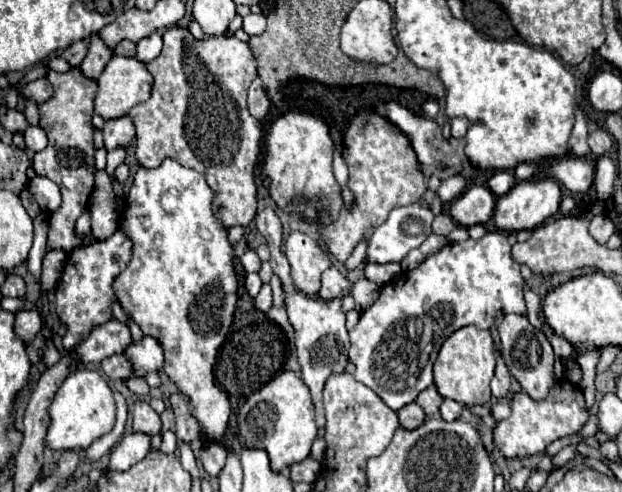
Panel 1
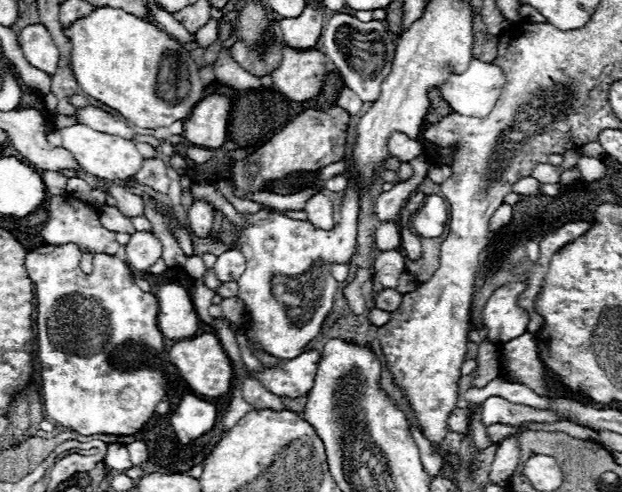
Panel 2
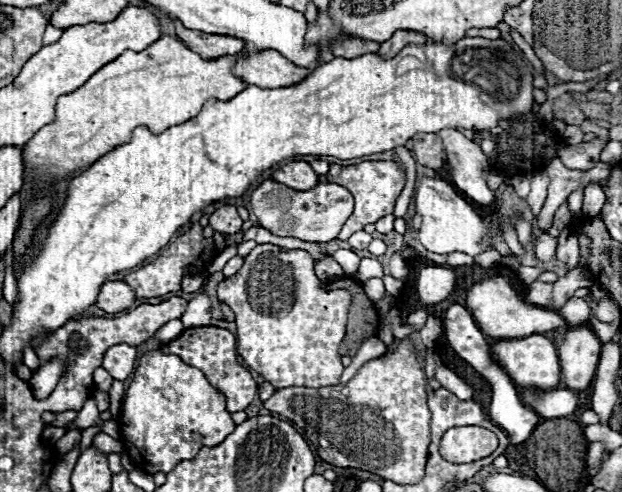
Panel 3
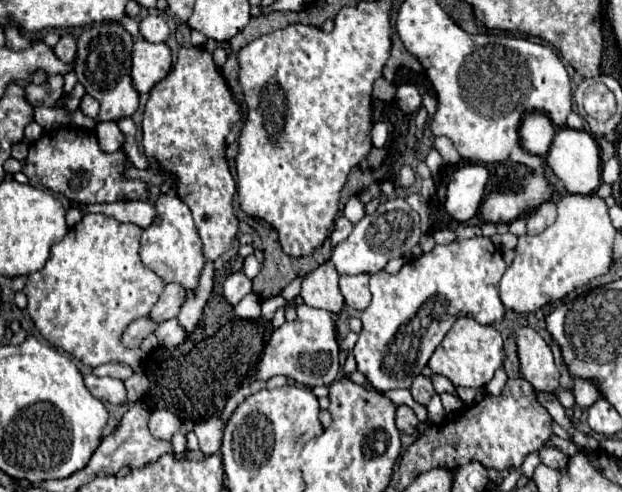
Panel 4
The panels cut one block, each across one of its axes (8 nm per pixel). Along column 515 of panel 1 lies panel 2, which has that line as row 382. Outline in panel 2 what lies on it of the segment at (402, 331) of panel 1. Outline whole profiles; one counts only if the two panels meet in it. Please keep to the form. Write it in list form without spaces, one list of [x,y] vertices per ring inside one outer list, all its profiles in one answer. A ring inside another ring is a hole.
[[[304,350],[300,356],[292,360],[280,358],[274,368],[264,368],[262,372],[250,370],[250,376],[260,380],[262,386],[272,394],[292,400],[310,392],[318,370],[318,362],[318,350]]]

